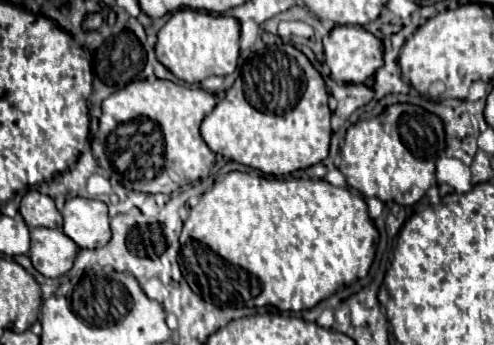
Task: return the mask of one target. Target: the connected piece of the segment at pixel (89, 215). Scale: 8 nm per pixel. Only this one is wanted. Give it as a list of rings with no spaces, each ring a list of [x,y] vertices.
[[[72,198],[64,210],[64,234],[80,248],[102,248],[110,240],[108,206],[102,200]]]

